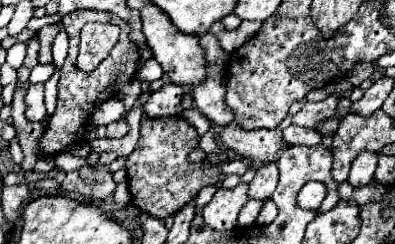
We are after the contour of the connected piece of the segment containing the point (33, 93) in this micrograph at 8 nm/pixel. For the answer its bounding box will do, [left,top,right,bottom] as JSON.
[26,85,44,121]

